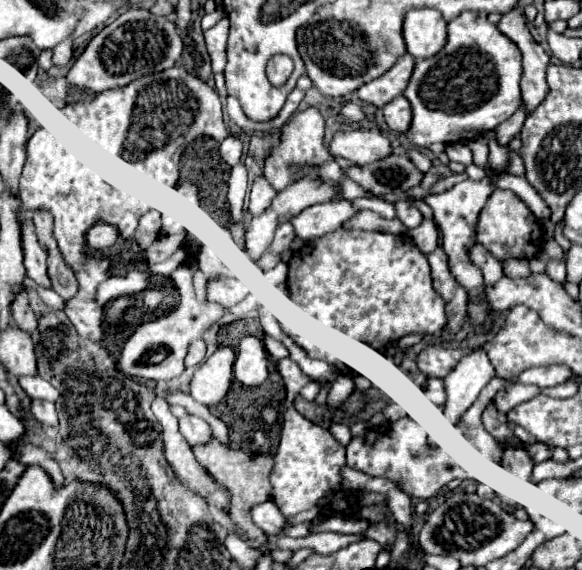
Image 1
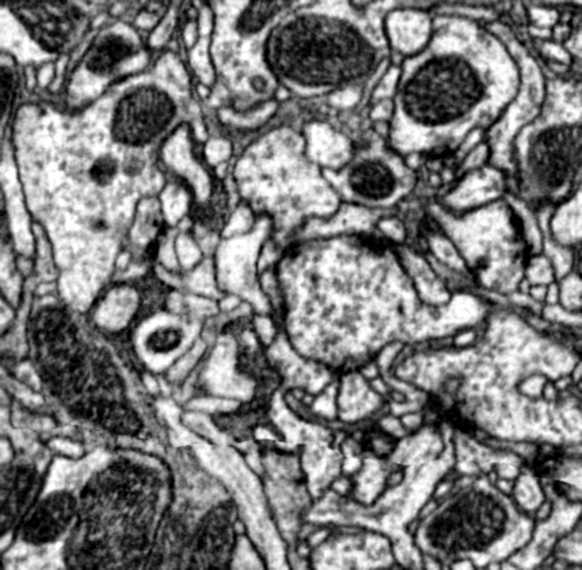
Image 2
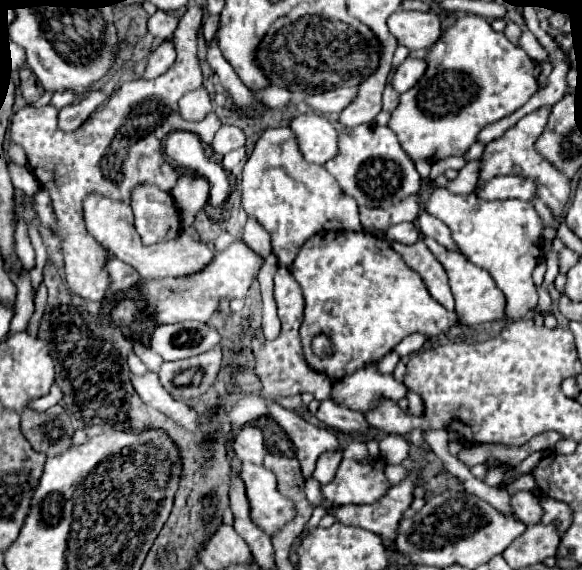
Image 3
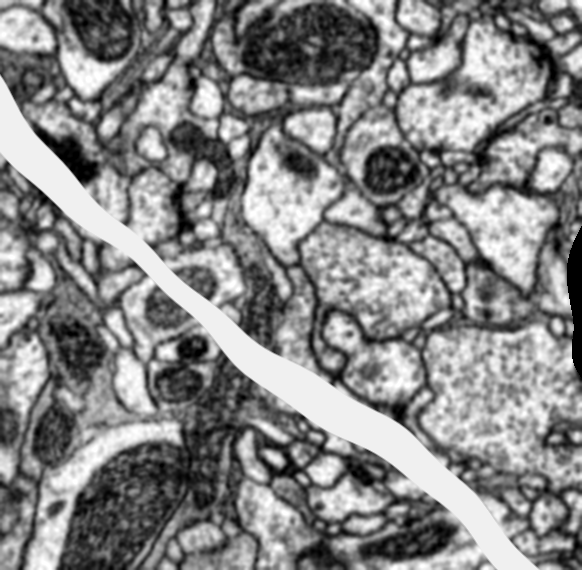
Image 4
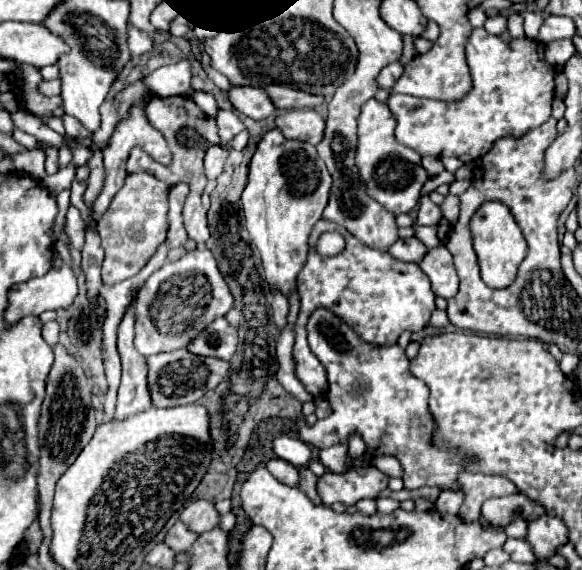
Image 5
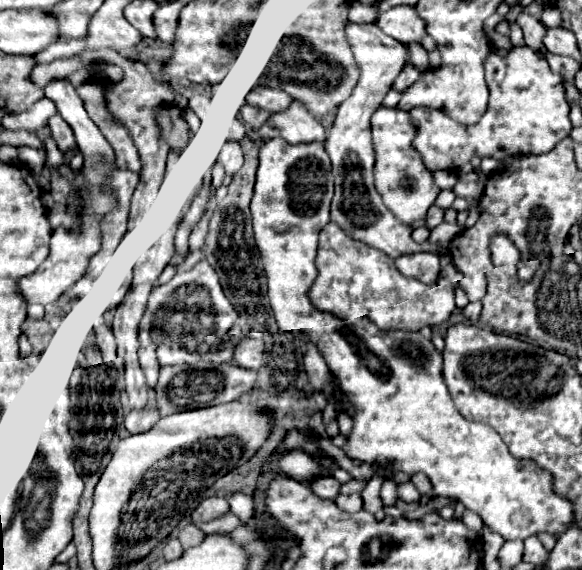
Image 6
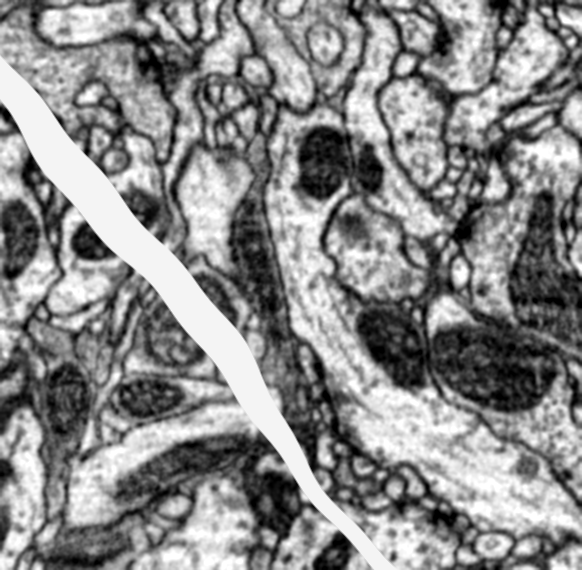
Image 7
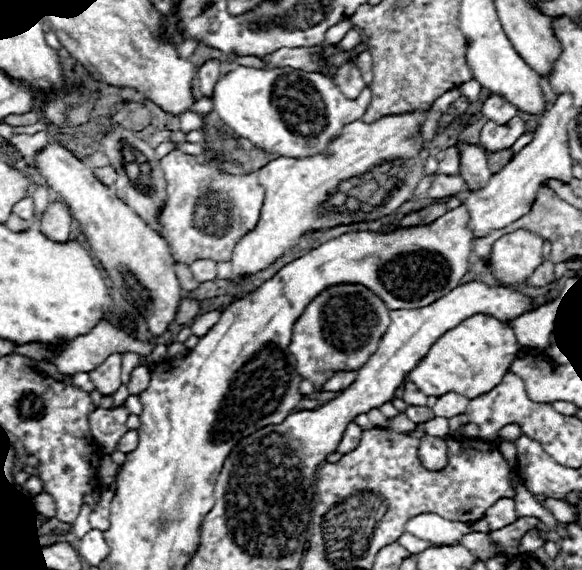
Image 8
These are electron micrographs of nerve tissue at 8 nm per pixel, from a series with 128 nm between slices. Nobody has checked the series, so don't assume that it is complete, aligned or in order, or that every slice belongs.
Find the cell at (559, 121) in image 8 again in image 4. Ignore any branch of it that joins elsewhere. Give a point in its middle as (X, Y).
(316, 128)

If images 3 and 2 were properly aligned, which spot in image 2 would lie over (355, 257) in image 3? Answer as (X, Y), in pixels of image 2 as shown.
(345, 256)

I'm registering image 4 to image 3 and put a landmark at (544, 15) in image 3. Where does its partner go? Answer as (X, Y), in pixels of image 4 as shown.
(547, 12)

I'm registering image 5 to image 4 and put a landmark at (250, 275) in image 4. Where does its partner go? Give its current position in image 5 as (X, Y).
(244, 282)

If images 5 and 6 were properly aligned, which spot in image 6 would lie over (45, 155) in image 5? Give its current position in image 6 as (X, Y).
(26, 152)

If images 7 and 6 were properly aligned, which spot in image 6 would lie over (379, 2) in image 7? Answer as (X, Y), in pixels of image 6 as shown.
(379, 25)

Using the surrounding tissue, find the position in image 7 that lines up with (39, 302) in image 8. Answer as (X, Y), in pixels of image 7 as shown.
(230, 535)

